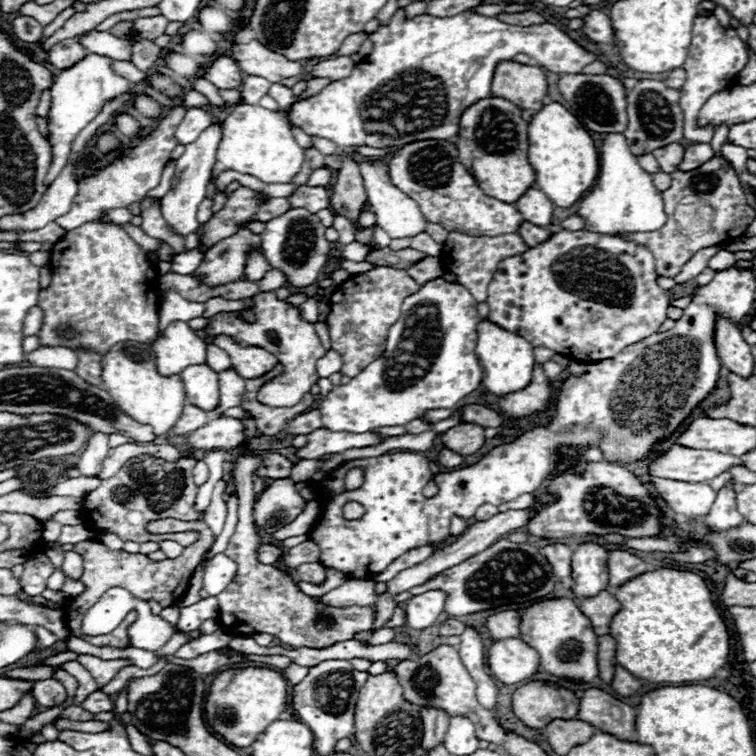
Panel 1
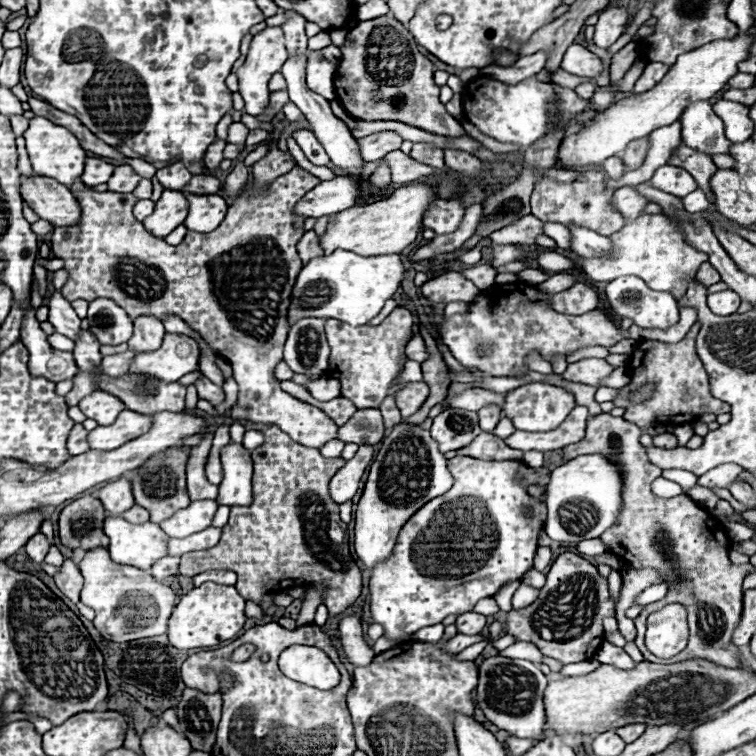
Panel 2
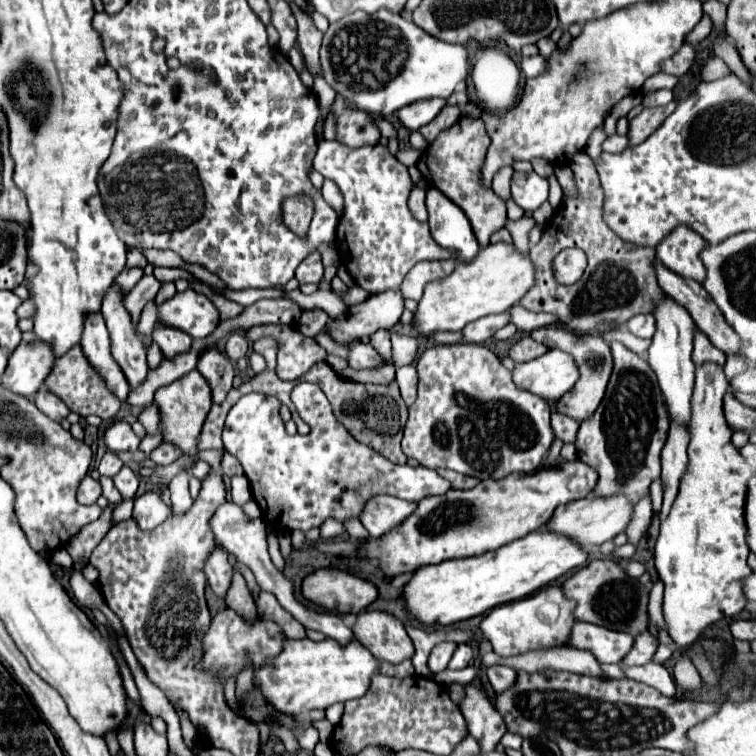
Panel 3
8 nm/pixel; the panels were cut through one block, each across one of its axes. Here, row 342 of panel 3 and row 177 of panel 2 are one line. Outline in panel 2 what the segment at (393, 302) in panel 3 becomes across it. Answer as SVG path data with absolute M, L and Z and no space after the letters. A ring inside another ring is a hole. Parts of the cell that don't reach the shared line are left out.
M336 176L334 180L326 180L318 184L318 188L310 190L294 206L294 212L298 212L298 216L304 218L320 218L320 216L336 214L354 206L356 196L358 190L354 188L354 178Z

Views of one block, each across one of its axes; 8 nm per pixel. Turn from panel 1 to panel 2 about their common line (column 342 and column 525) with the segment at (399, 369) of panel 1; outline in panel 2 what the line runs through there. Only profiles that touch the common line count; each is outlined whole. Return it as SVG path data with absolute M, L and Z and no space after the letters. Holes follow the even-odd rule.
M532 382L532 384L524 384L524 386L518 386L510 392L506 392L504 414L506 414L506 418L510 418L514 422L516 430L550 432L556 426L560 426L560 422L570 414L570 410L574 406L576 406L574 396L566 388L544 384L544 382Z

